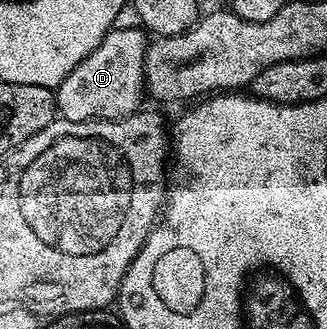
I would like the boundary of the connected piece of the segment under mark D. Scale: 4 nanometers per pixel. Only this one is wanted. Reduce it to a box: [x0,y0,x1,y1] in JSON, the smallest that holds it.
[55,27,149,121]

